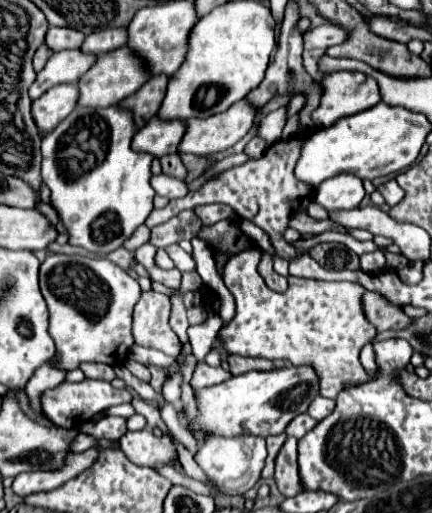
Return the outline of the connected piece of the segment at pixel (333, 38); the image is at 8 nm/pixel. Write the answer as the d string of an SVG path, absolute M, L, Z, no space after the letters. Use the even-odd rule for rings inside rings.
M321 25L304 31L304 47L306 49L326 49L330 45L346 40L346 32L334 25Z

